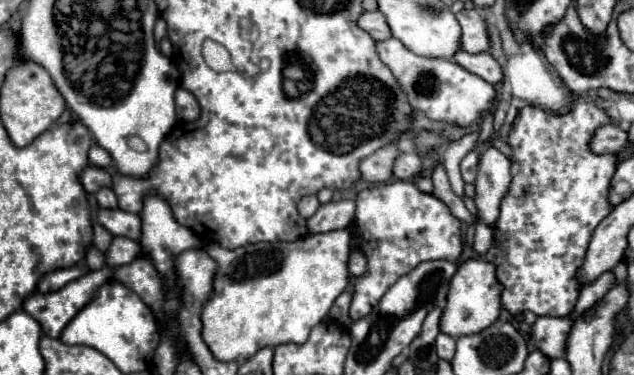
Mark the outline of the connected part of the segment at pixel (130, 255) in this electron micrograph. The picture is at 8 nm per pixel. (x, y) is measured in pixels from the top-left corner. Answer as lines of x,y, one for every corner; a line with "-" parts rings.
114,237
109,250
105,253
105,262
111,267
128,264
140,253
141,247
127,237

